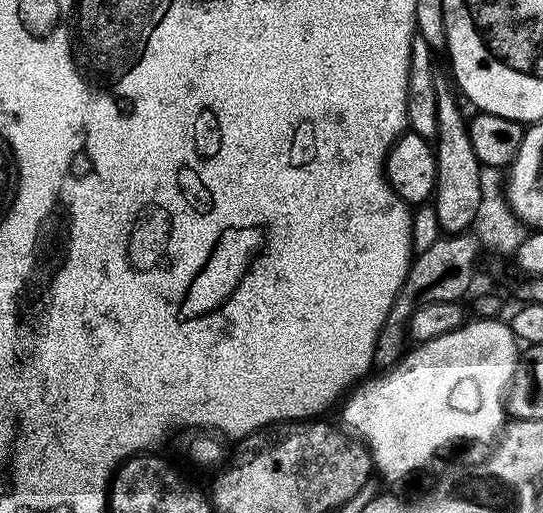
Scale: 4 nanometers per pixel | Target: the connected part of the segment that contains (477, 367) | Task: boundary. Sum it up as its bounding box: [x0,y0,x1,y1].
[342,319,518,482]

